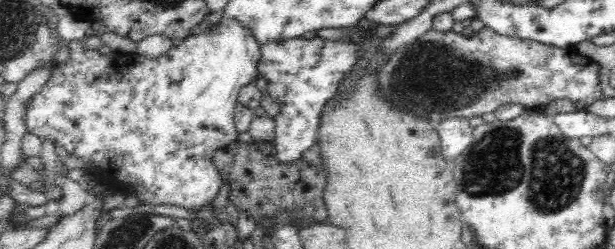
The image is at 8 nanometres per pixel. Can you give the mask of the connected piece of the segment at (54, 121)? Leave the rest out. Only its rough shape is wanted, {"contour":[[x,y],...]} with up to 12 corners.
{"contour":[[223,18],[155,58],[69,58],[32,134],[109,193],[199,211],[261,49]]}

